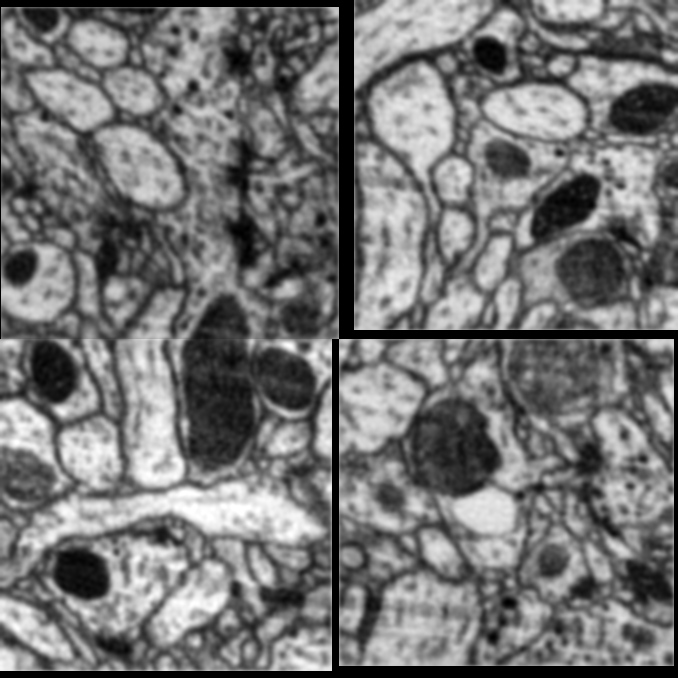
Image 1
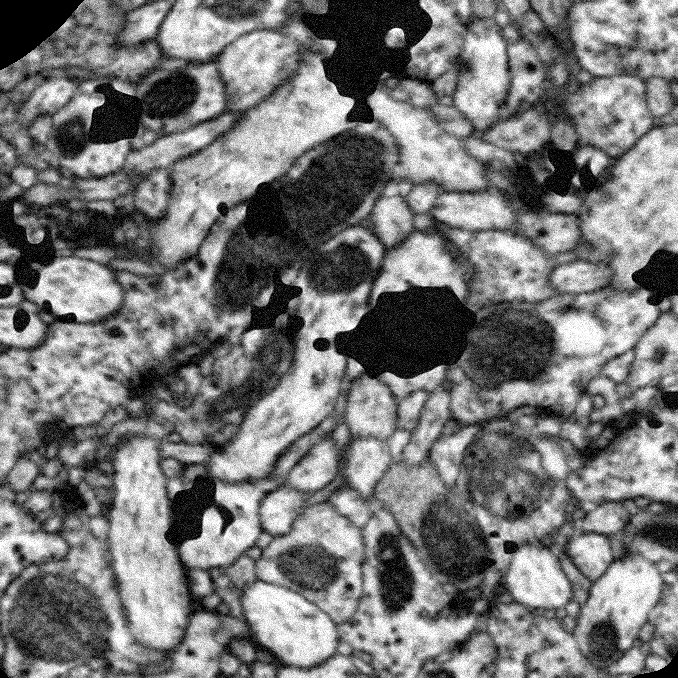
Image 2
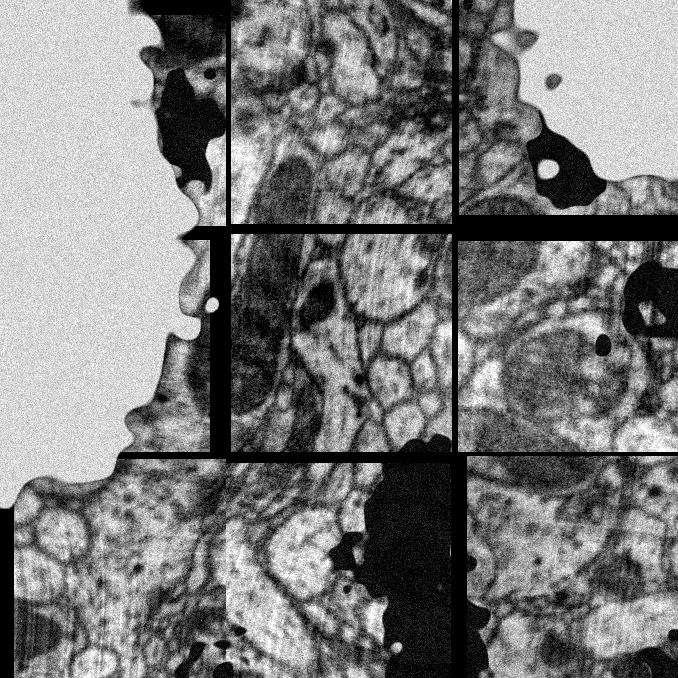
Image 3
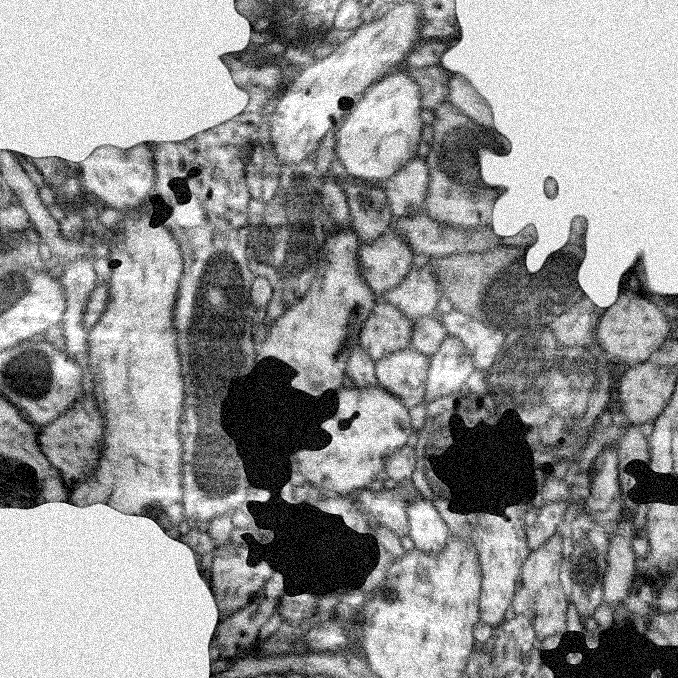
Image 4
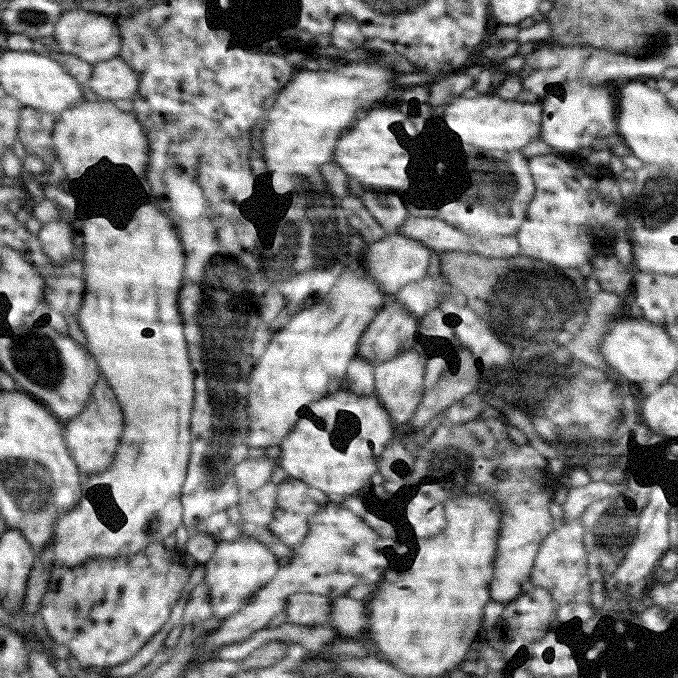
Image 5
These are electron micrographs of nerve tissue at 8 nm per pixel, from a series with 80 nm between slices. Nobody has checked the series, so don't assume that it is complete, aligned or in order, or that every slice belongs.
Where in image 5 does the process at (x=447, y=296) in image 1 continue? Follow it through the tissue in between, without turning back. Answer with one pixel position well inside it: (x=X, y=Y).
(x=389, y=334)

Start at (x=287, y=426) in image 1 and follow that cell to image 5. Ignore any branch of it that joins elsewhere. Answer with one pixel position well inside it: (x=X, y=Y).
(x=250, y=475)

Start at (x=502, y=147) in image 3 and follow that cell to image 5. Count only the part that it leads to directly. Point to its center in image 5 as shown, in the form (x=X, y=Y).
(x=421, y=514)

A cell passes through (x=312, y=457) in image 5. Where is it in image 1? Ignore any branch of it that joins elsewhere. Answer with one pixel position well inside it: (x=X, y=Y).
(x=363, y=409)

